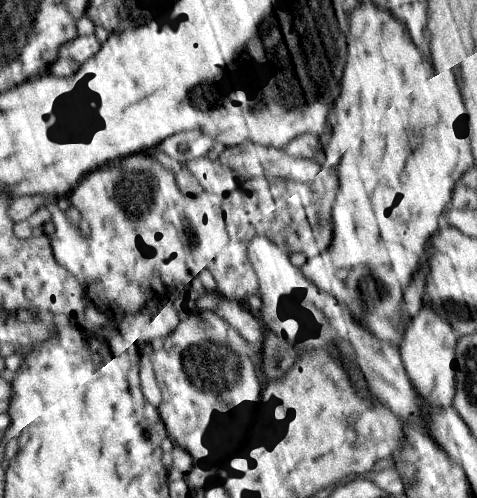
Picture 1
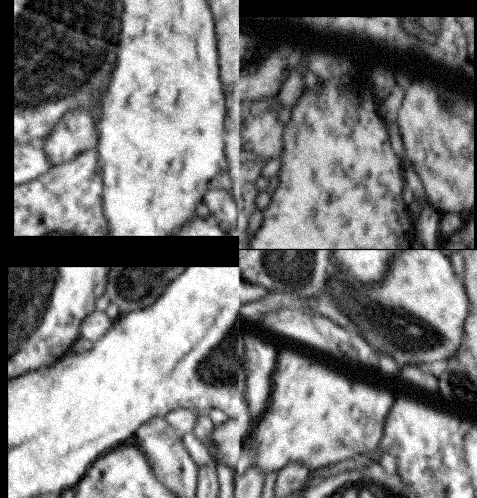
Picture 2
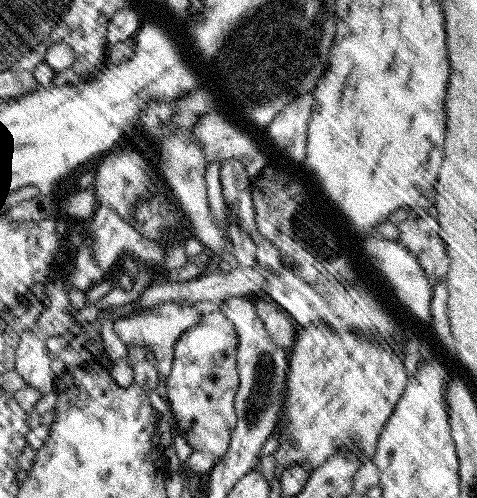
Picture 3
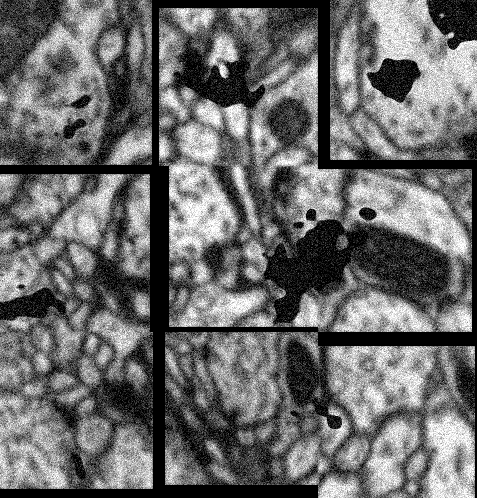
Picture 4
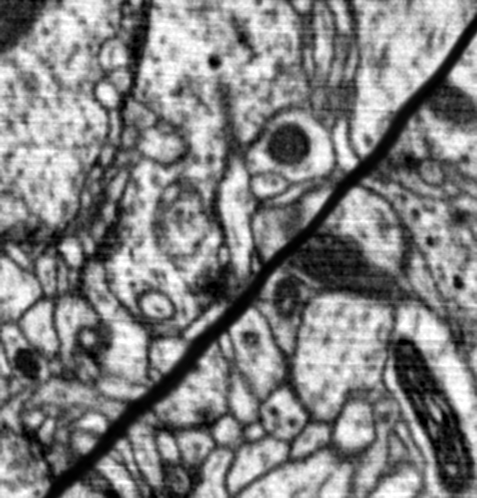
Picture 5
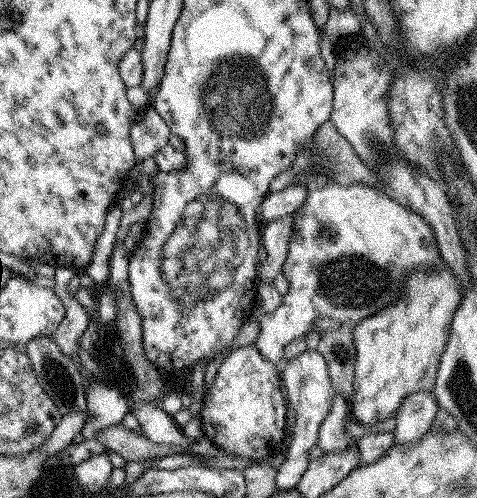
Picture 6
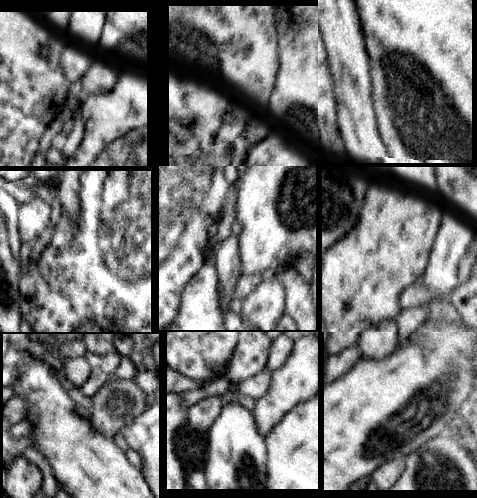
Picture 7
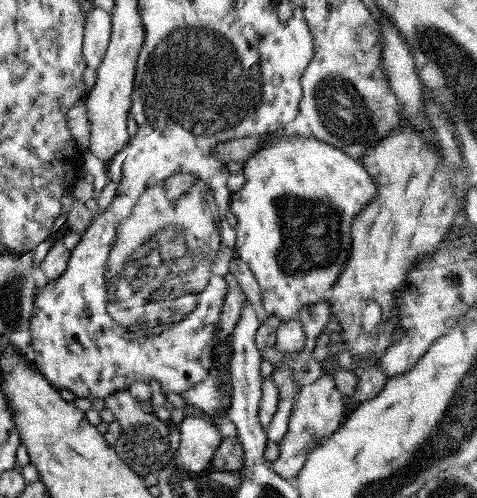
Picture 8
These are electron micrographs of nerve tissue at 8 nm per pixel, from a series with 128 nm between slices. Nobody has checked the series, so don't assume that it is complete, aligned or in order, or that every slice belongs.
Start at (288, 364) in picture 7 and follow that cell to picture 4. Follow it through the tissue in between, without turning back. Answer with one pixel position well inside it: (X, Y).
(300, 461)

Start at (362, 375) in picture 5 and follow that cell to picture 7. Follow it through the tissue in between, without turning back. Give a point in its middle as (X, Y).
(358, 283)

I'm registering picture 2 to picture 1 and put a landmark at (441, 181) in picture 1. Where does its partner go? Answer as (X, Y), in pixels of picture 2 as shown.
(203, 176)

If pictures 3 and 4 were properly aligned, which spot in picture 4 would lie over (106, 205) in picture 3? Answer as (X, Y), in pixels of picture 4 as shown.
(115, 219)

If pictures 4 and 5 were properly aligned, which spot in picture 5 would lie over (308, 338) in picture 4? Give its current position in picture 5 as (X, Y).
(246, 359)

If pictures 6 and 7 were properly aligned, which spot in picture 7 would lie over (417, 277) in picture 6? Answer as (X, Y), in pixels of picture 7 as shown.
(390, 211)

